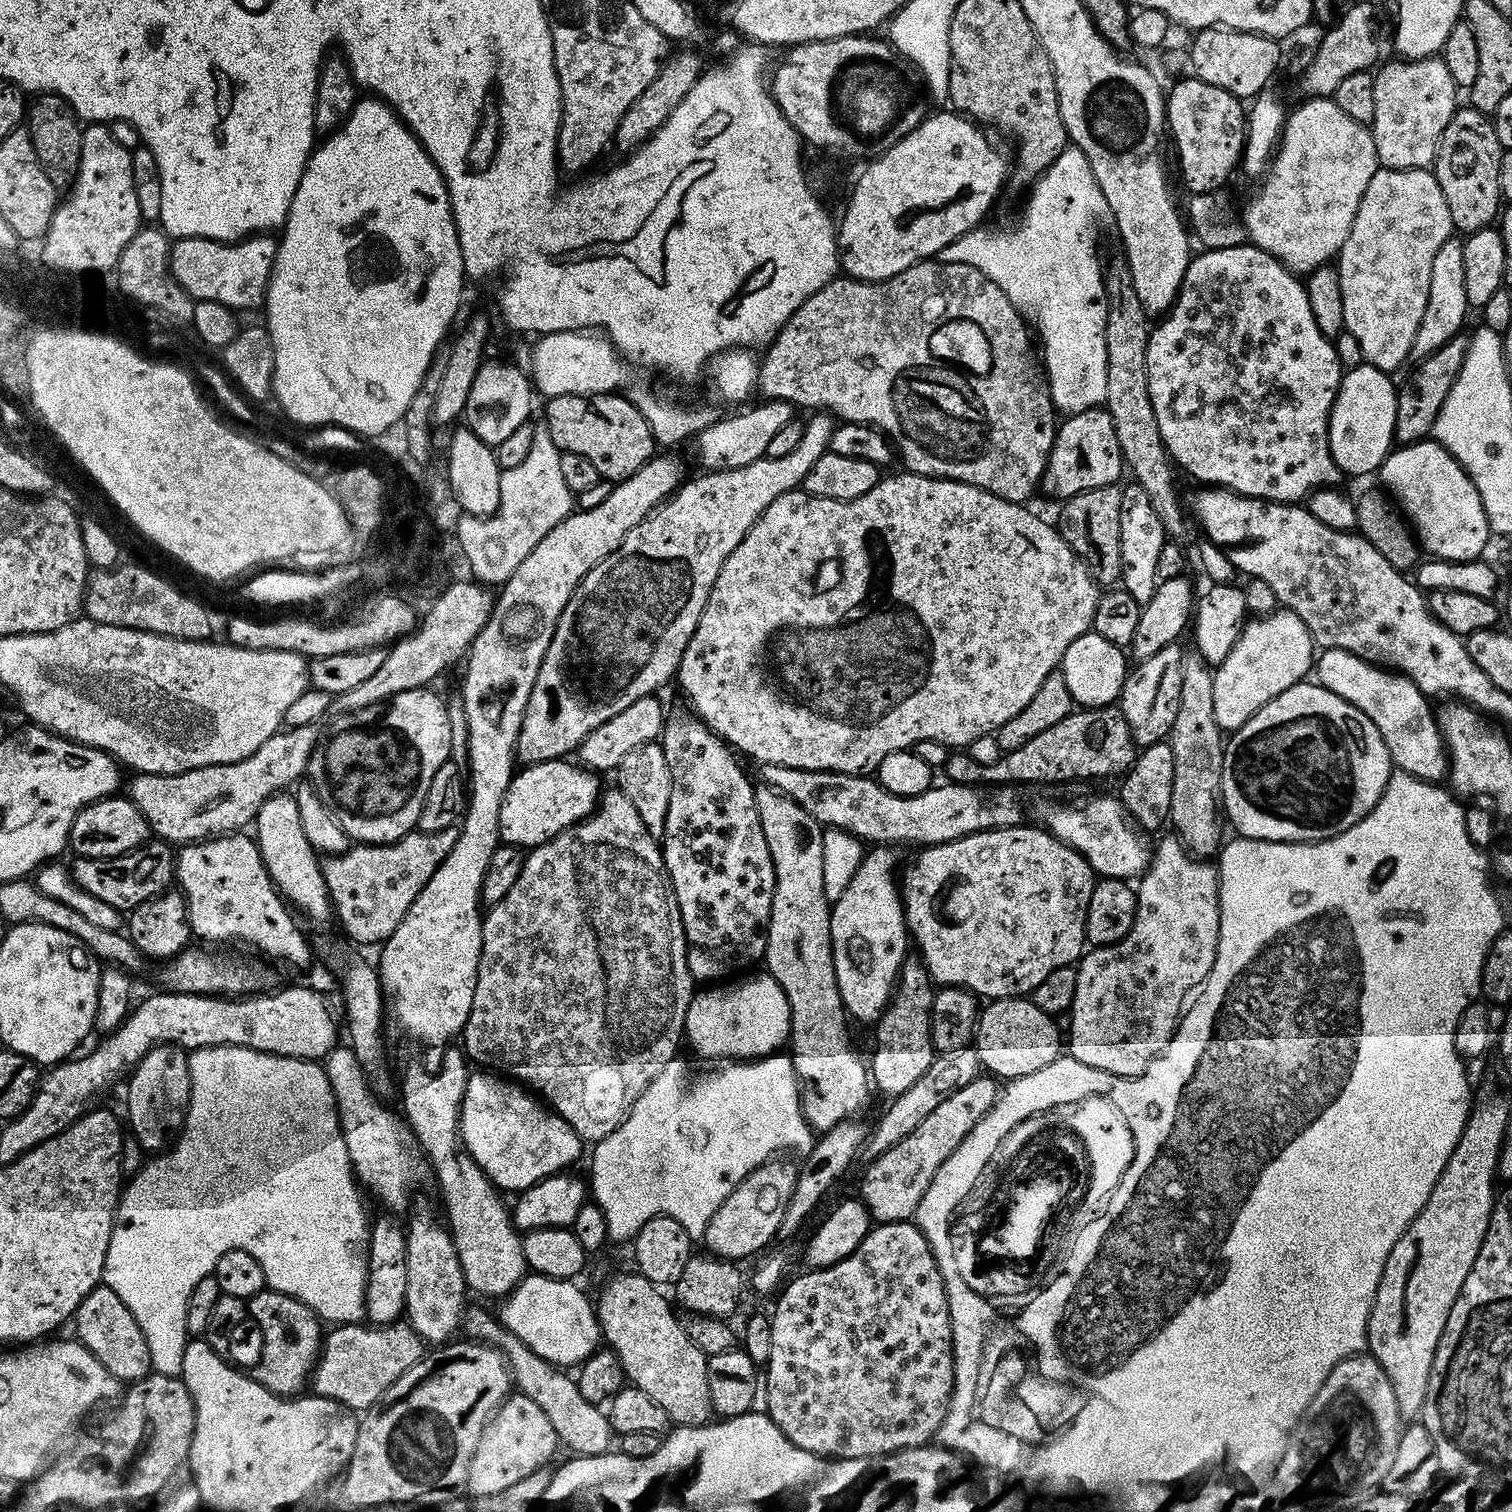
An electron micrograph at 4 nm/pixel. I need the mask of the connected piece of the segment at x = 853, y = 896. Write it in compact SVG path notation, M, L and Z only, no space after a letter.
M875 845L871 847L864 855L859 865L855 870L850 884L846 886L846 890L842 891L842 896L830 904L832 913L830 914L830 938L832 939L832 957L834 958L834 974L838 982L838 990L840 997L844 1003L844 1011L848 1013L853 1021L861 1020L862 1023L871 1025L873 1022L879 1020L884 1012L885 1006L888 1004L889 998L892 996L892 990L896 987L896 977L900 974L900 967L905 962L906 957L909 955L908 944L910 948L910 933L908 931L908 922L904 919L904 901L902 899L902 888L898 883L898 876L893 872L898 864L898 856L892 852L891 845Z

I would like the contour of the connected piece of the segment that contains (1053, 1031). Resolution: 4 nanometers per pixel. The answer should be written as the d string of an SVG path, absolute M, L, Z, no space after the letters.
M1028 998L994 1000L983 1005L980 1019L976 1021L974 1047L981 1065L993 1077L1013 1080L1042 1066L1050 1066L1062 1055L1062 1032L1053 1017L1046 1015Z

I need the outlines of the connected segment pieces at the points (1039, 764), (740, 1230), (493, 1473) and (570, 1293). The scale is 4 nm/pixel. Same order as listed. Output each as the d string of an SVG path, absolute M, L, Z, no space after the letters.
M1119 707L1085 708L1072 711L1062 722L1042 730L1042 734L1018 746L1018 750L1003 753L996 761L984 763L976 761L967 751L953 751L942 772L951 783L969 786L1064 784L1067 780L1092 780L1095 776L1119 777L1127 773L1137 755L1138 749Z
M773 1158L758 1166L740 1185L714 1210L704 1231L703 1247L711 1255L722 1260L744 1262L755 1252L763 1253L772 1239L777 1239L786 1206L796 1189L797 1165L788 1158Z
M509 1395L496 1409L486 1429L486 1438L478 1442L478 1450L470 1466L468 1492L472 1496L485 1496L498 1494L498 1490L506 1490L506 1486L514 1486L514 1482L522 1482L526 1474L534 1474L534 1470L549 1463L556 1448L558 1441L554 1426L550 1426L550 1418L542 1414L542 1406L526 1395Z
M529 1273L501 1301L501 1327L514 1334L536 1356L559 1368L577 1367L602 1344L593 1301L571 1280Z

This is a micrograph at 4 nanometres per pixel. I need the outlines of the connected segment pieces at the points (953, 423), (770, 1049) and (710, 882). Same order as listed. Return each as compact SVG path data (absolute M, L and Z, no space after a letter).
M939 258L918 260L902 274L889 280L854 280L837 278L826 286L810 294L794 310L794 314L780 327L774 339L767 345L768 353L759 361L755 385L765 392L765 397L774 400L787 400L793 405L801 404L808 410L827 410L841 421L850 424L867 424L879 428L894 445L895 451L904 459L903 467L918 476L934 476L945 480L957 480L963 484L973 484L976 488L985 488L1003 500L1015 504L1024 504L1032 496L1032 491L1041 485L1044 470L1048 464L1048 455L1052 453L1052 442L1056 438L1058 427L1057 409L1052 402L1047 379L1042 375L1042 364L1038 352L1032 349L1032 340L1028 337L1029 325L1016 307L1006 298L1003 290L986 274L982 274L969 264L947 264Z
M759 970L753 976L741 980L708 986L705 992L697 991L686 1010L684 1036L704 1060L719 1062L747 1062L762 1056L773 1055L785 1047L792 1030L788 1018L788 999L778 982L766 970Z
M669 719L662 733L666 762L673 776L662 851L664 868L671 878L682 914L688 944L687 966L695 981L712 982L763 957L776 875L758 818L754 784L748 781L743 766L736 761L737 753L703 720L691 719Z

